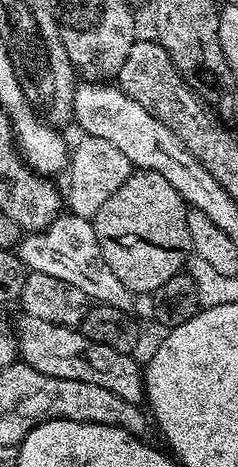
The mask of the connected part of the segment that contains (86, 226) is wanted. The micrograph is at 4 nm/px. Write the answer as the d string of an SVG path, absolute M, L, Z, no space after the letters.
M71 212L61 213L45 230L21 237L18 253L29 271L58 276L58 280L66 280L66 284L82 288L82 292L86 292L93 303L112 305L125 311L133 309L134 295L126 288L126 284L122 284L122 280L118 280L118 276L114 276L110 264L106 264L106 256L98 244L95 225L89 219L79 218Z

